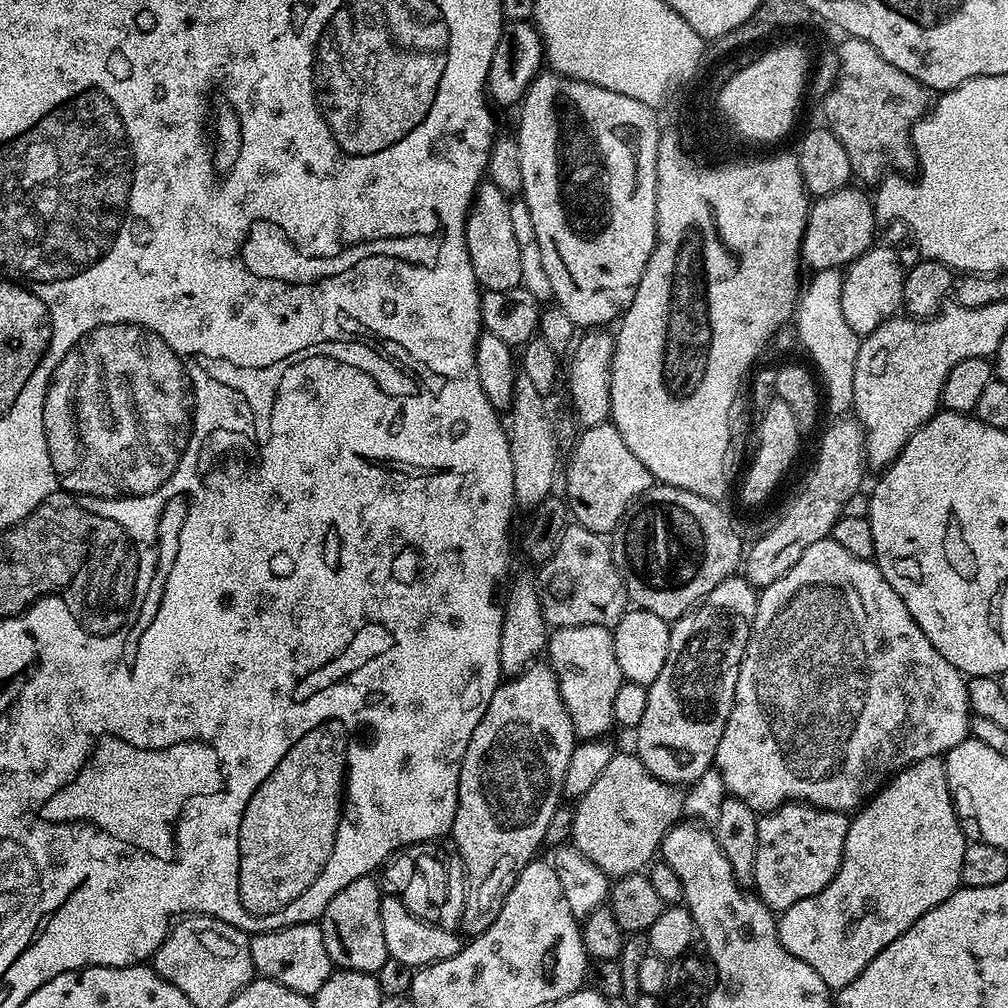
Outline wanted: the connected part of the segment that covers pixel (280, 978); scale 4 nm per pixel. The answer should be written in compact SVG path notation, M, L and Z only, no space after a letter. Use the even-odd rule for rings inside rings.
M319 923L291 924L275 928L273 932L257 932L250 939L252 967L265 980L273 980L298 994L314 998L318 990L330 978L334 965L326 954L326 942L322 938Z

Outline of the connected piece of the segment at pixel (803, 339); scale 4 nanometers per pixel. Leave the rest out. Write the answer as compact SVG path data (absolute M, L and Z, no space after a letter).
M822 268L811 275L812 281L803 285L796 302L794 332L802 352L804 348L805 354L812 359L811 367L822 385L827 411L829 408L833 417L840 418L852 412L854 362L858 360L861 337L850 328L842 314L844 272L839 268Z

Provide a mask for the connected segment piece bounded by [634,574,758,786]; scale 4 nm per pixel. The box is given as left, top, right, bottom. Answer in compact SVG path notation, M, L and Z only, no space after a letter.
M733 574L714 586L714 590L710 590L710 594L692 611L681 616L670 627L670 650L666 654L666 663L662 665L658 678L647 685L646 711L642 714L642 722L634 730L635 755L640 757L642 766L646 766L646 770L650 770L650 774L654 774L654 778L663 784L693 784L713 767L726 718L730 718L734 686L738 686L738 670L742 666L742 658L752 633L757 595L757 589L743 575Z

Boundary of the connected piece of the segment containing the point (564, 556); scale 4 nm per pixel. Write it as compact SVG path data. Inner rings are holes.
M569 523L563 529L553 556L539 565L538 591L542 614L553 629L566 626L614 626L623 618L630 601L612 561L609 541L599 532Z

